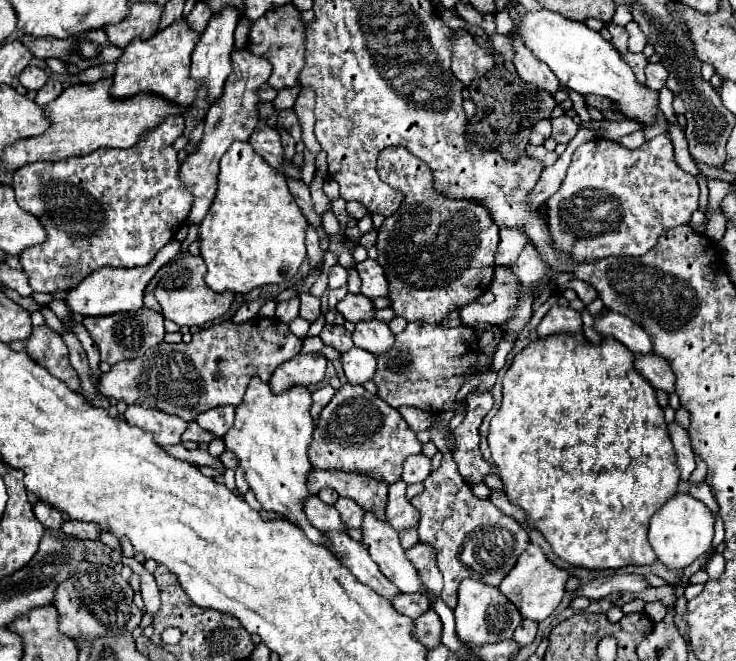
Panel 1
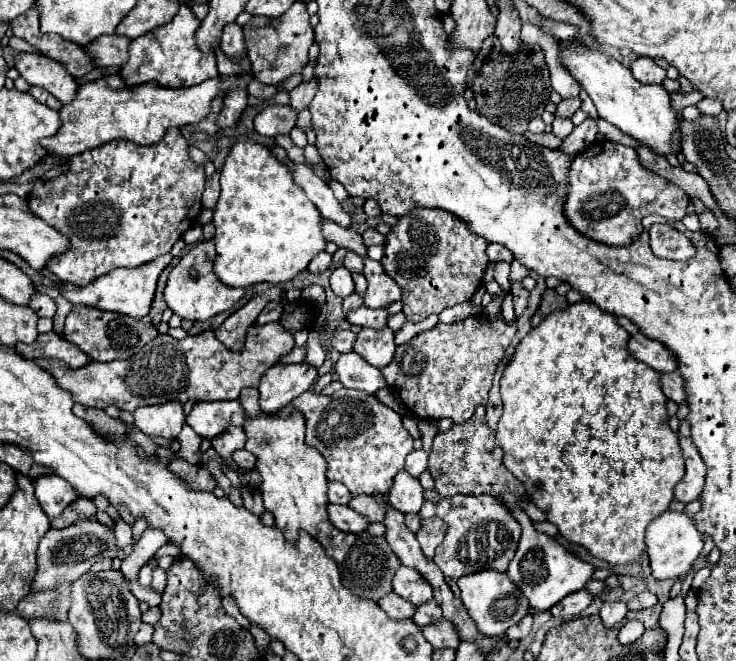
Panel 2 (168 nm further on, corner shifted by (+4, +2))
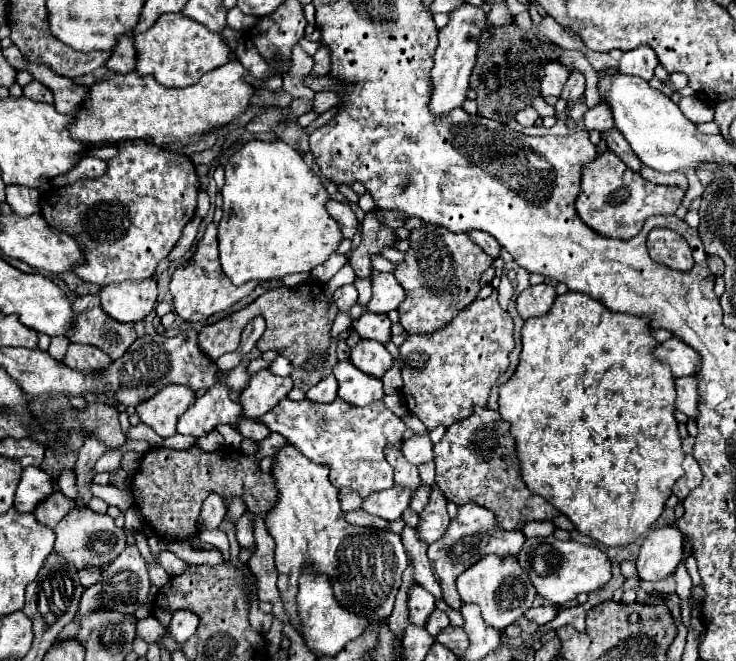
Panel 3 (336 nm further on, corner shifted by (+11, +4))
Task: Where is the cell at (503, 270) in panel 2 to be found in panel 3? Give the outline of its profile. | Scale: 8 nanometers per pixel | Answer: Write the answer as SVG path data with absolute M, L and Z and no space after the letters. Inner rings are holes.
M494 289L490 297L478 299L468 309L460 311L452 319L452 323L446 323L446 327L434 331L434 335L410 335L398 349L398 363L404 381L402 397L406 401L408 411L416 415L428 429L434 429L438 425L450 427L452 423L468 417L472 413L472 407L486 407L490 387L496 383L498 375L508 369L508 353L514 349L514 325L508 311L500 309L496 297L498 289Z

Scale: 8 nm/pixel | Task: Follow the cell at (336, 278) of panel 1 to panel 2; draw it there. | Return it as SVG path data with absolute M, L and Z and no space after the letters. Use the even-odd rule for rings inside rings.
M335 267L333 273L331 273L331 289L337 297L347 297L355 291L355 283L353 283L353 277L351 273L345 269L345 267Z

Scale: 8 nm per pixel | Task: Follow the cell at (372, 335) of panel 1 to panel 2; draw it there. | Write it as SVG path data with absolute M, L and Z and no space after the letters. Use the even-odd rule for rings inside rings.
M361 329L353 347L355 353L359 353L369 365L383 369L391 363L395 355L395 343L393 343L393 331L381 329Z

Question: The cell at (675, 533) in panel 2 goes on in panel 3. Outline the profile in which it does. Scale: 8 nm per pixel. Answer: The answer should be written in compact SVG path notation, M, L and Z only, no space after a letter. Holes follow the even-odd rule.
M676 525L650 531L636 559L638 577L642 581L660 581L672 575L682 561L682 551L684 535Z

